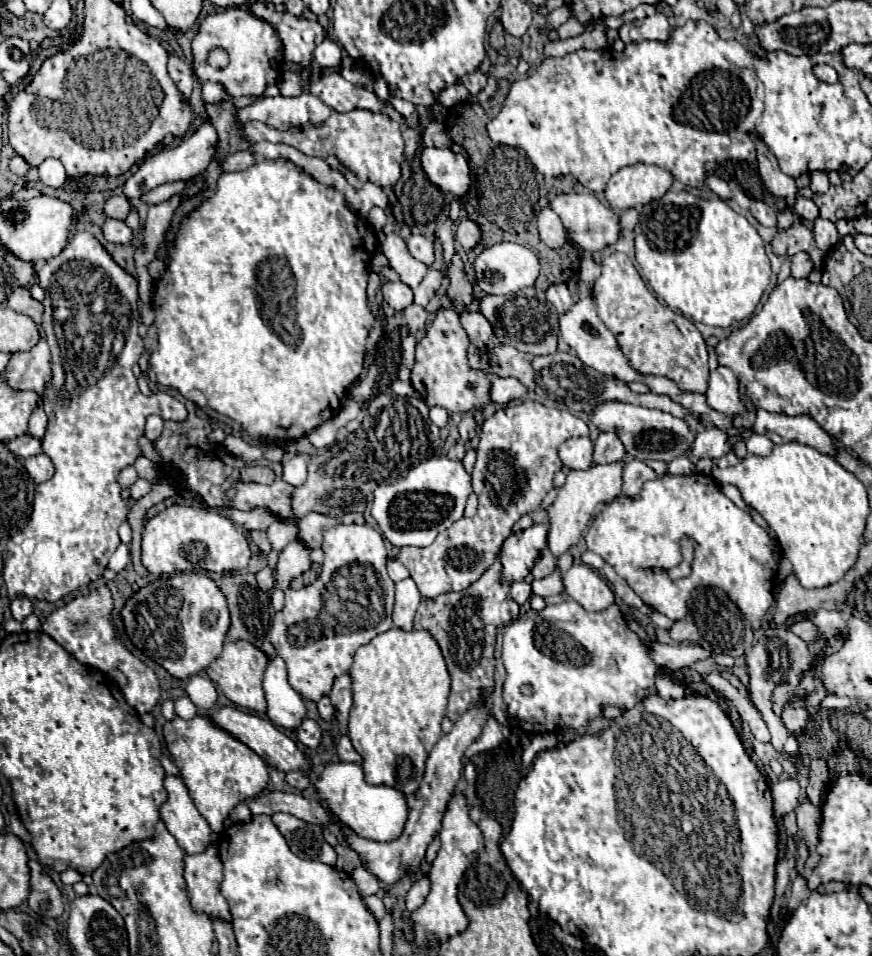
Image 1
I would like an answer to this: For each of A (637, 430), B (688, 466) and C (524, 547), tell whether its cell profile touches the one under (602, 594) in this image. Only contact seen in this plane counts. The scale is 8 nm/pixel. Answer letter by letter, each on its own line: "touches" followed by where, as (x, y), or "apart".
A: apart
B: apart
C: apart

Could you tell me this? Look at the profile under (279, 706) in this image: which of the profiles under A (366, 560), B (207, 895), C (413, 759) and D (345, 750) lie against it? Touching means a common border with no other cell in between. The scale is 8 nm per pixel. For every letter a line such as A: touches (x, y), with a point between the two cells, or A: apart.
A: touches (287, 678)
B: apart
C: apart
D: apart

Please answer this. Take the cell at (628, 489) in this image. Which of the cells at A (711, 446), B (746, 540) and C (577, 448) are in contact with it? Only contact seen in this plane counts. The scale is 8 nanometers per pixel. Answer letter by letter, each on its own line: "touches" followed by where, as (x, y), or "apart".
A: apart
B: touches (641, 490)
C: apart

